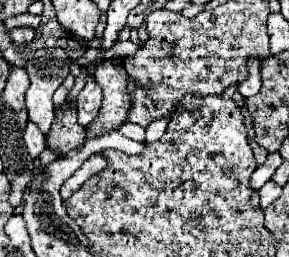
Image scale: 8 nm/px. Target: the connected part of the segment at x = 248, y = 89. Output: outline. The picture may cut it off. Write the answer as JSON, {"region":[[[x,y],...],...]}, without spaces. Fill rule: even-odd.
{"region":[[[258,58],[250,60],[250,74],[244,82],[238,84],[238,88],[244,98],[258,94],[258,90],[260,90],[260,62],[258,62]]]}

